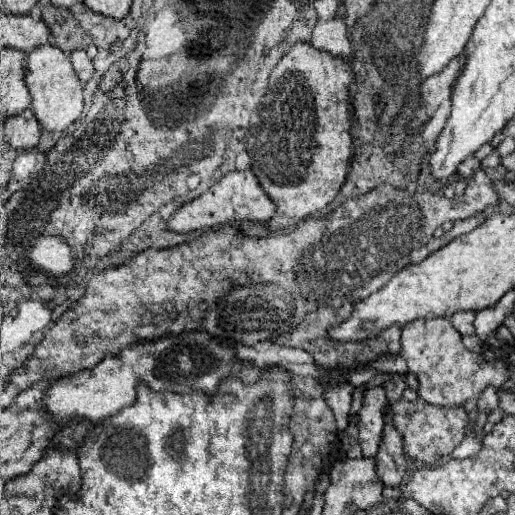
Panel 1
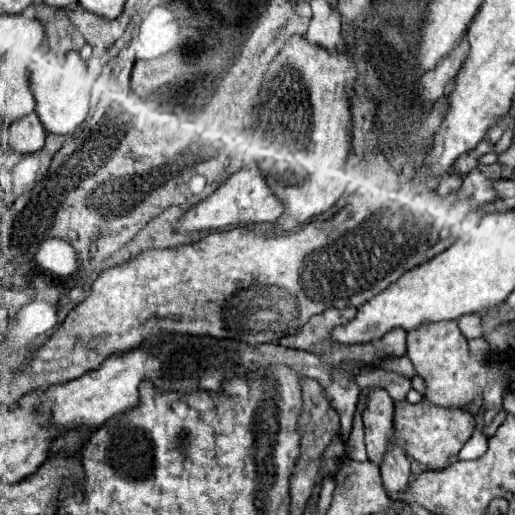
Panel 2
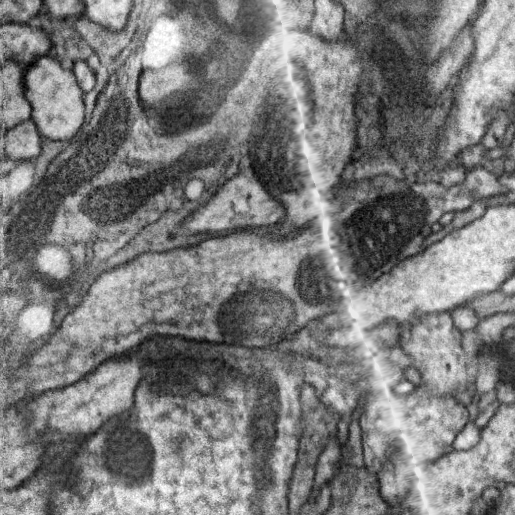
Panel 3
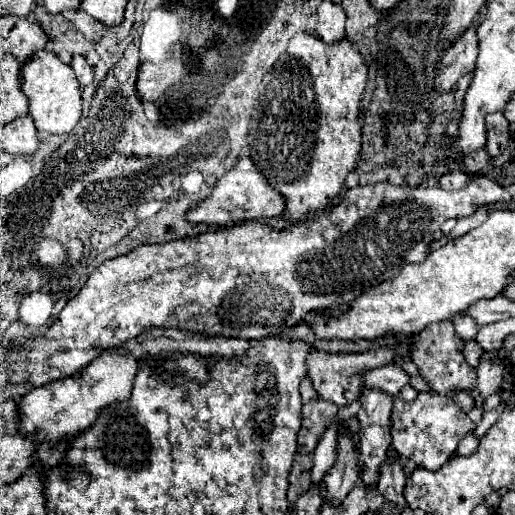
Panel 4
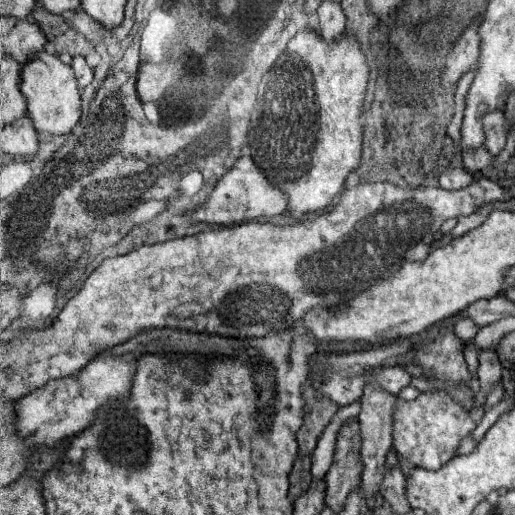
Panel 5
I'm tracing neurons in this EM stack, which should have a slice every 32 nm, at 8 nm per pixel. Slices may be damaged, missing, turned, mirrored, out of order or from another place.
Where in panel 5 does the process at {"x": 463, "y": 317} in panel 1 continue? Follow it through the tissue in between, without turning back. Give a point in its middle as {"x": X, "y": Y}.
{"x": 466, "y": 331}

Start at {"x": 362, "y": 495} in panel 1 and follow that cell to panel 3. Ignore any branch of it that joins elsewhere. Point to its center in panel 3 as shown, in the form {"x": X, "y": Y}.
{"x": 364, "y": 504}

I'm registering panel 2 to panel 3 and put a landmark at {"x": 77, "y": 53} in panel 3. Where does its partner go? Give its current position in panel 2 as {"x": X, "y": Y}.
{"x": 70, "y": 45}

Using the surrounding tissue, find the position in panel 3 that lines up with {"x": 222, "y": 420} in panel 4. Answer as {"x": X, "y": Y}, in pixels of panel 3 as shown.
{"x": 224, "y": 427}

